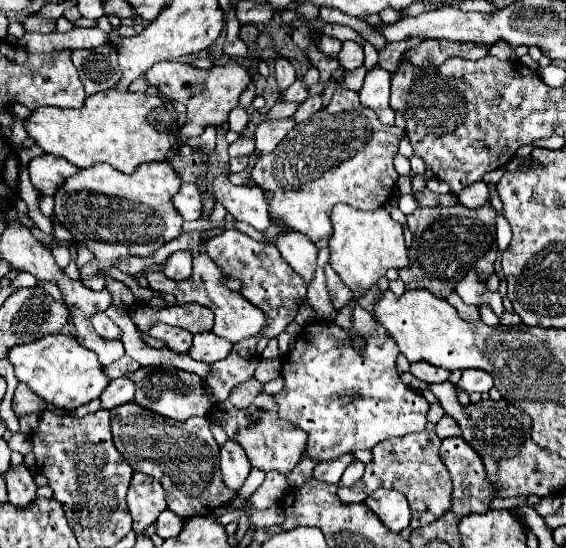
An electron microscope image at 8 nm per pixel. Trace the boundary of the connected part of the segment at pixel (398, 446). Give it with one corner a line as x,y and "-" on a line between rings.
420,431
410,433
402,437
390,437
382,443
378,443
372,453
374,459
366,465
366,471
360,481
356,481
352,487
338,487
338,497
344,503
362,503
366,497
370,497
376,489
396,489
400,491
408,503
410,503
411,521
410,527
417,529
440,517
450,507
450,475
446,465
442,463
438,449
440,449
440,437
436,431

